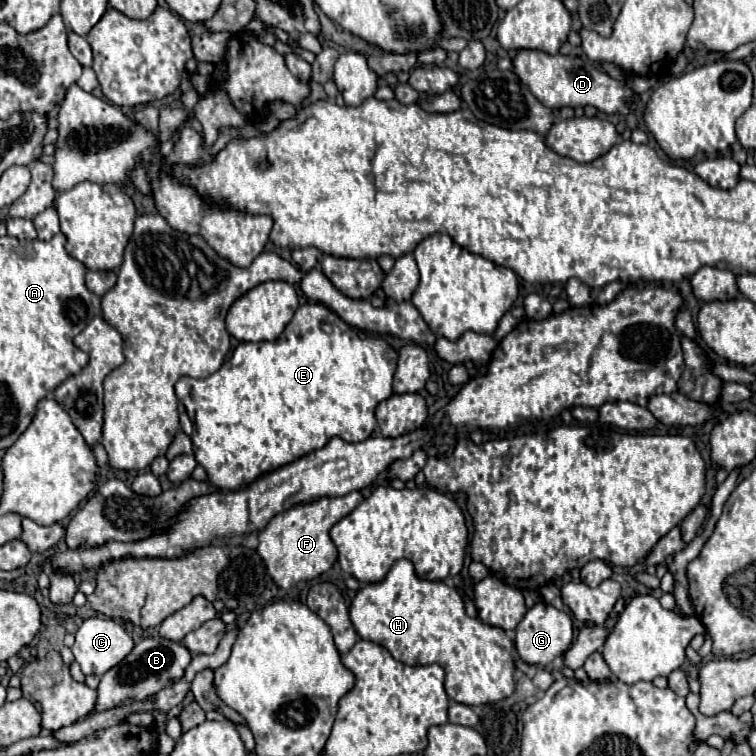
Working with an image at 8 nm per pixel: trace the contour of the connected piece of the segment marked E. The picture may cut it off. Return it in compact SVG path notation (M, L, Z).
M307 303L299 307L277 341L241 343L219 371L205 379L181 377L175 383L175 392L195 425L191 441L197 463L207 471L213 487L231 491L325 447L333 437L343 437L349 443L369 439L377 425L377 405L393 395L397 357L397 351L387 341L377 337L363 339L327 305Z

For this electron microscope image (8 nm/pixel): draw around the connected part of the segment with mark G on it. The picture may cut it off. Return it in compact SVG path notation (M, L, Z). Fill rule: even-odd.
M537 603L533 605L527 615L521 619L521 623L517 625L515 629L515 649L517 649L517 655L529 663L529 665L537 665L537 667L547 667L551 665L551 661L559 655L563 655L569 647L571 647L571 641L573 641L573 621L571 617L561 611L561 609L555 609L553 605L547 605L547 603Z

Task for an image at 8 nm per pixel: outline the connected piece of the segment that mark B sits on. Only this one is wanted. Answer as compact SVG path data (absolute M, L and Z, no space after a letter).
M161 637L143 639L141 643L137 643L133 647L133 651L117 667L109 669L103 675L99 689L97 689L99 699L97 699L95 709L105 711L105 709L111 709L117 705L131 703L131 701L145 701L145 699L153 697L155 693L159 693L161 689L169 687L171 683L179 681L185 675L185 669L189 663L191 663L191 653L181 643L161 639Z

